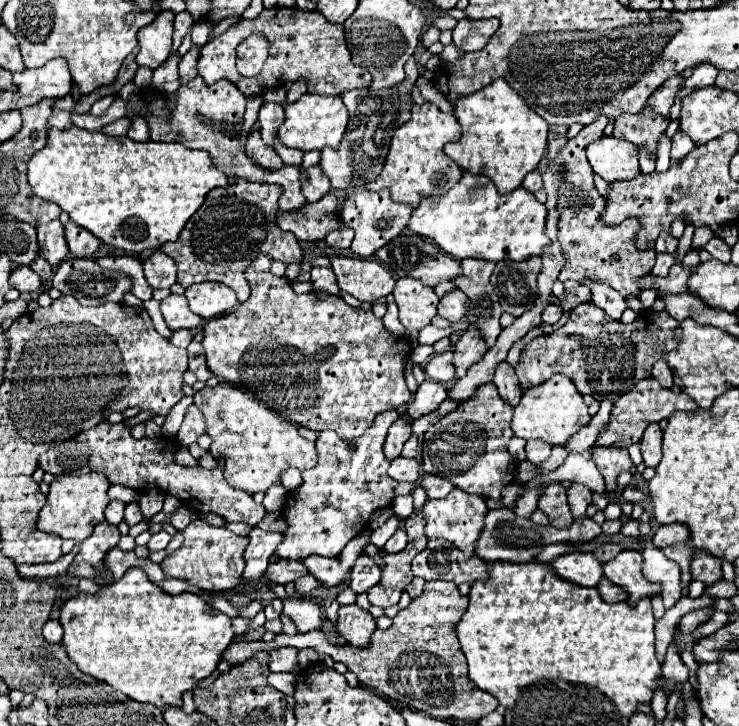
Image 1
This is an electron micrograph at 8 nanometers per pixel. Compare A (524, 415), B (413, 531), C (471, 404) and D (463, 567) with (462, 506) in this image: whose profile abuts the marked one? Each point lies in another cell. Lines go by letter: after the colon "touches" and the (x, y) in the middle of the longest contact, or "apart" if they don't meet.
A: apart
B: touches (424, 523)
C: touches (469, 492)
D: touches (453, 543)

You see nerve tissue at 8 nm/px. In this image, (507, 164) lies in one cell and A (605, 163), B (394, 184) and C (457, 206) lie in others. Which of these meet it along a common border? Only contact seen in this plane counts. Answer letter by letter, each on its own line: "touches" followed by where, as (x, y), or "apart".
A: apart
B: touches (454, 141)
C: touches (491, 181)

